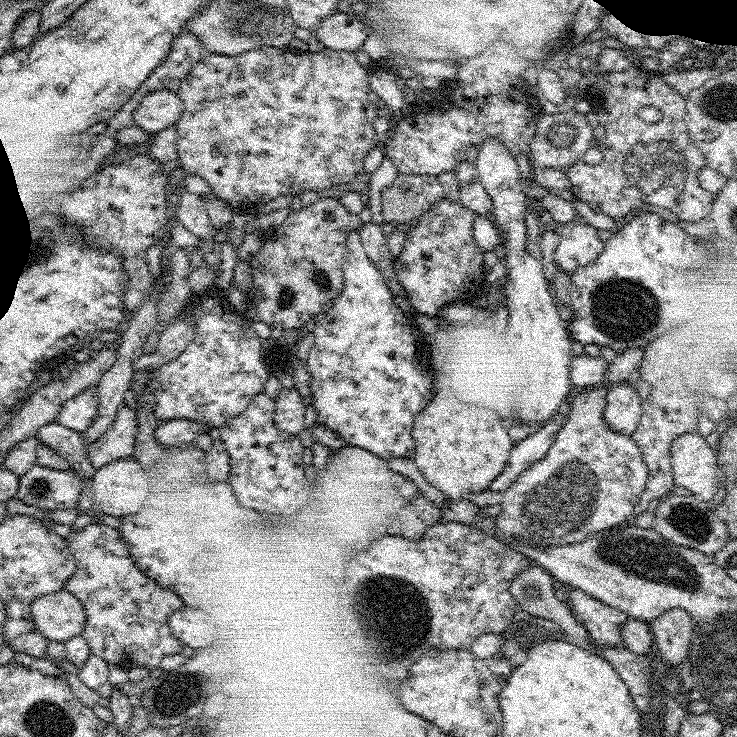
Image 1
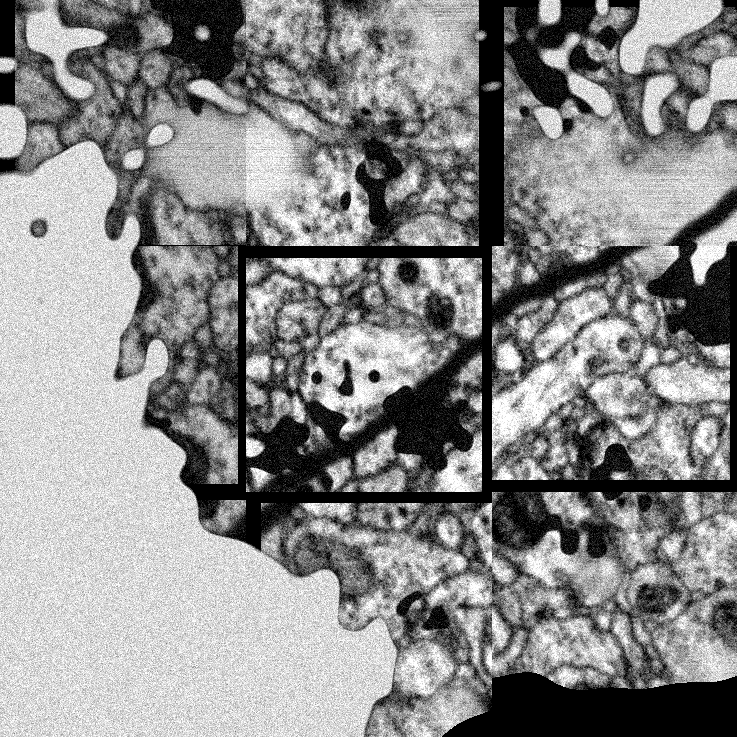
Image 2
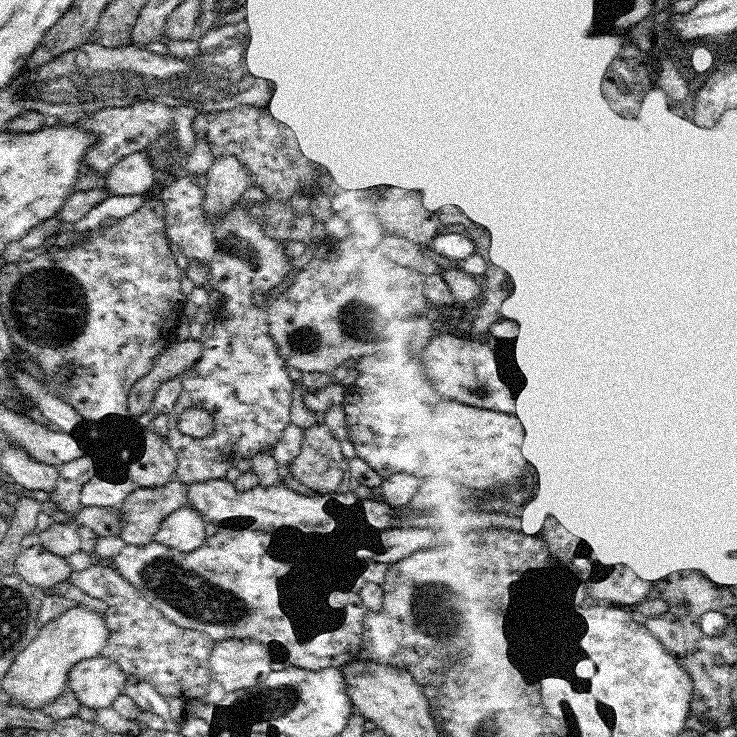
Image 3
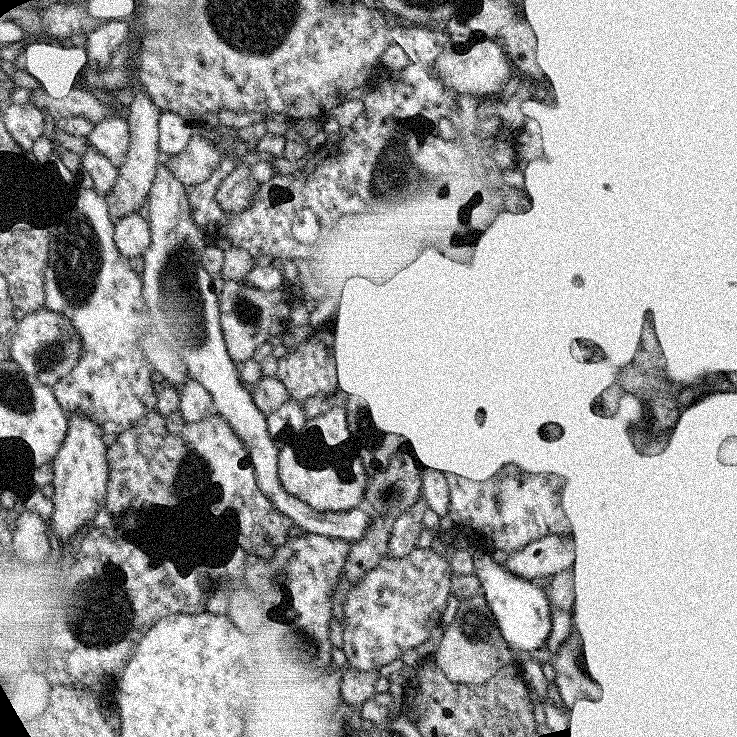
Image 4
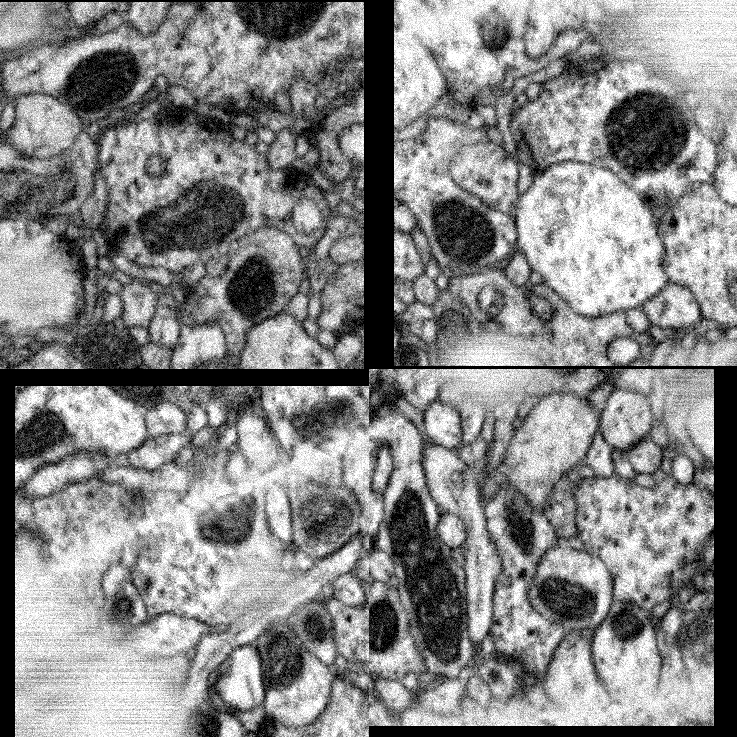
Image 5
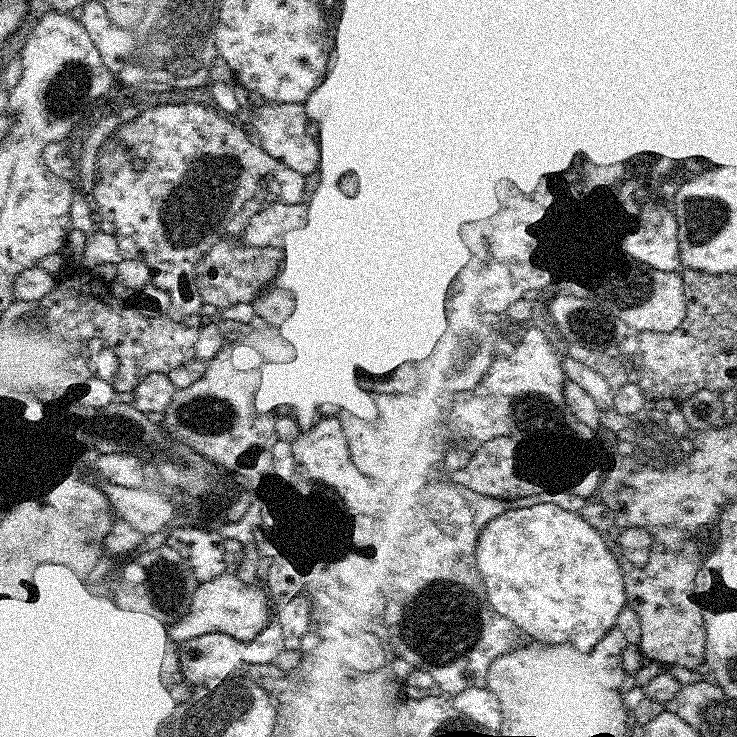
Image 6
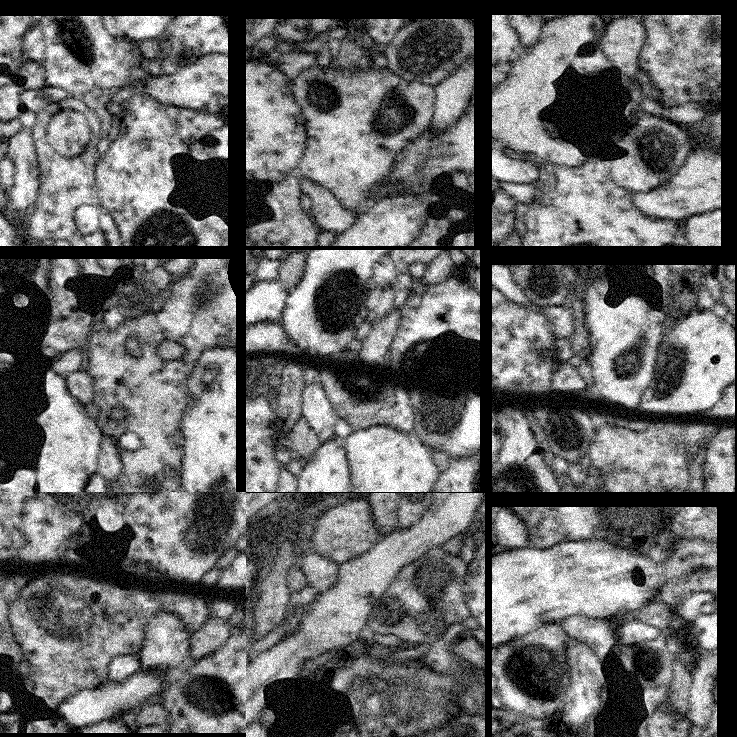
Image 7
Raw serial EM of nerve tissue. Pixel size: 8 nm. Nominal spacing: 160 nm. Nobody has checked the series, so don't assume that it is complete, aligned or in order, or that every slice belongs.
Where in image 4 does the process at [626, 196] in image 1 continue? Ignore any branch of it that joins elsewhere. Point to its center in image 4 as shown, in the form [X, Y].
[633, 382]

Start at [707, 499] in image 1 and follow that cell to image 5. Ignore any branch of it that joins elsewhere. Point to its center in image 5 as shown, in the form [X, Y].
[298, 687]

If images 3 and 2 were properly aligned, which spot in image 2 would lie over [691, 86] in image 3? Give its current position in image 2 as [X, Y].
[731, 520]

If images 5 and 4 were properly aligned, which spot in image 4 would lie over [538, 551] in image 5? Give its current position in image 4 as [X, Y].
[68, 298]

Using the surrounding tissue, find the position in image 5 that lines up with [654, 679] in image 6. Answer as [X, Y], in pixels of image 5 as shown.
[676, 345]

